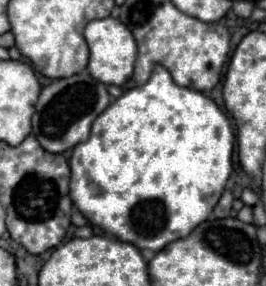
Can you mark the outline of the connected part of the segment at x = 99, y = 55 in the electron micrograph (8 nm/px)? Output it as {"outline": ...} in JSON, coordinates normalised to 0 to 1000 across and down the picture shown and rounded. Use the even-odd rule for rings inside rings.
{"outline":[[[406,56],[383,70],[346,70],[316,105],[316,133],[338,168],[338,217],[331,217],[338,259],[391,294],[459,301],[496,266],[511,210],[511,140],[496,112],[481,112],[481,98],[466,98],[451,70]]]}

